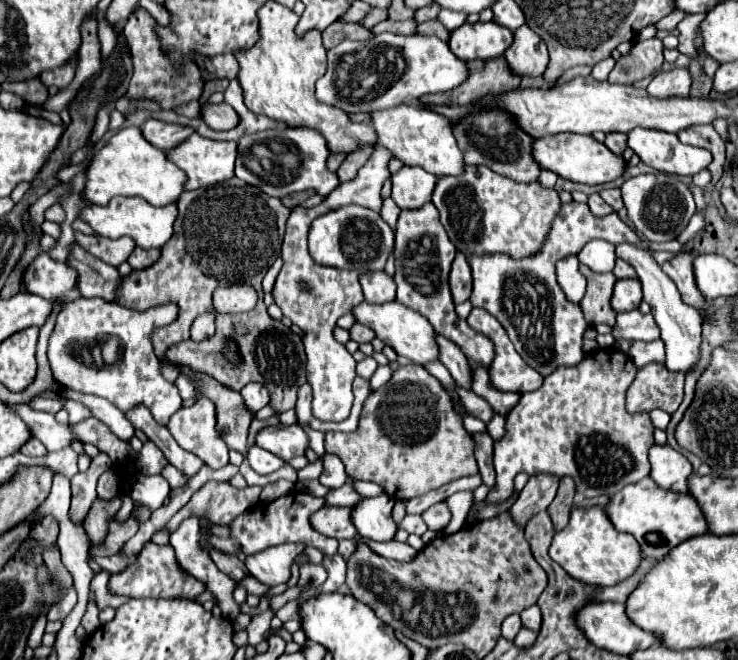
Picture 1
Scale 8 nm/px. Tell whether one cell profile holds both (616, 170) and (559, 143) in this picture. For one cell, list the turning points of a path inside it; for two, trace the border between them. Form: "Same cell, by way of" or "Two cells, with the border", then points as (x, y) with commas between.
Same cell, by way of (585, 160)

